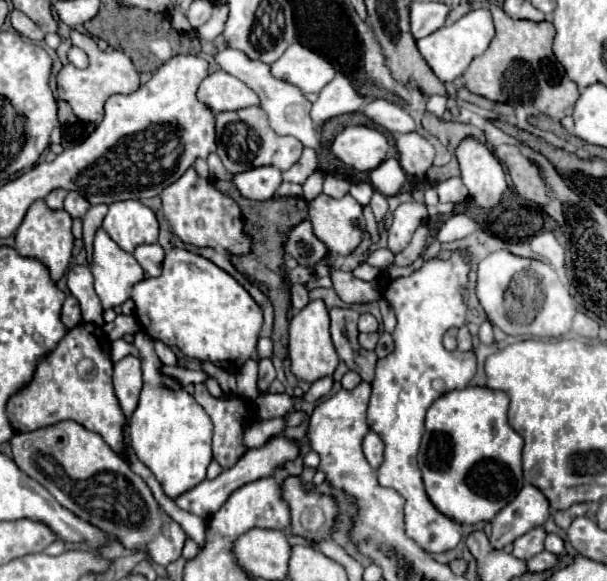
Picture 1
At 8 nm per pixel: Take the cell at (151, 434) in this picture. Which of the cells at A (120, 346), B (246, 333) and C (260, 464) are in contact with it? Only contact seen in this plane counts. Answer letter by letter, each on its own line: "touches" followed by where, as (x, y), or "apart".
A: touches (137, 349)
B: touches (147, 334)
C: touches (190, 488)

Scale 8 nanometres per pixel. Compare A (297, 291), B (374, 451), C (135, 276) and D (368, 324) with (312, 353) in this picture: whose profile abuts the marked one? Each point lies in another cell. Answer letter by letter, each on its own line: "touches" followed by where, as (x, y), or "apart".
A: touches (301, 308)
B: apart
C: apart
D: apart

